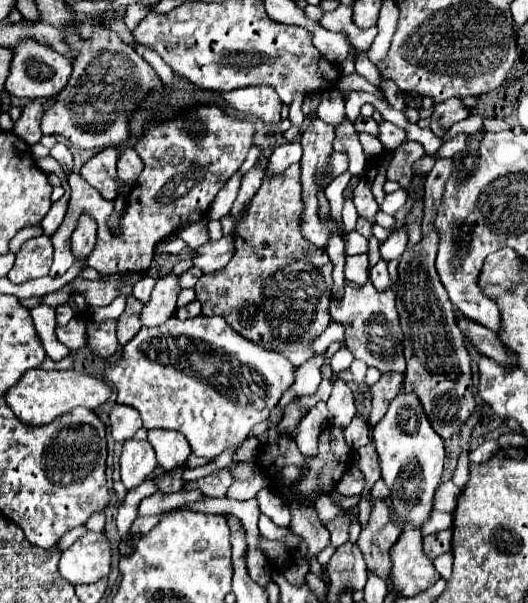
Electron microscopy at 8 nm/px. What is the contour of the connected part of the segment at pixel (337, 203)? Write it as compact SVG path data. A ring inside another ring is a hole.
M347 171L332 180L325 189L325 195L329 200L331 215L338 224L338 234L344 238L346 235L342 222L343 196L342 193L350 181L352 175Z

